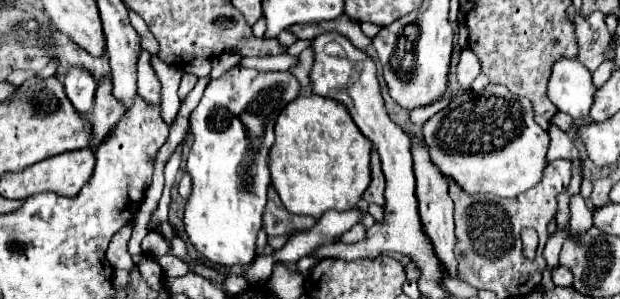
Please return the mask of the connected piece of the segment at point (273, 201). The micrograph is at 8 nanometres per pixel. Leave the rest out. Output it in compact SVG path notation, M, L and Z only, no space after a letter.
M274 186L268 188L268 206L264 210L264 230L268 236L280 236L290 230L302 230L308 226L314 226L316 220L310 220L310 216L294 216L286 212L284 204L280 202L280 196L276 194Z

